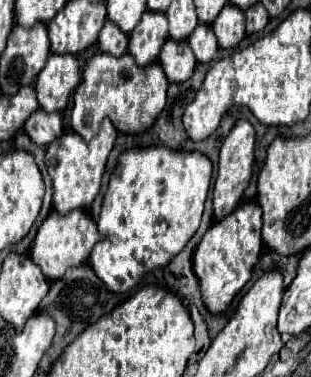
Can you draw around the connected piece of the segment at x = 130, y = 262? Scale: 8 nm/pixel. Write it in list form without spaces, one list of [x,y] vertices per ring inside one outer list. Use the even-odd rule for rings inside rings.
[[[150,146],[132,148],[120,154],[118,164],[110,176],[108,190],[104,194],[100,218],[96,222],[100,240],[90,254],[90,266],[110,292],[132,290],[140,282],[142,274],[166,266],[178,252],[182,252],[182,248],[188,244],[188,240],[200,226],[206,194],[210,190],[210,180],[212,160],[198,150],[182,152],[162,146]]]

